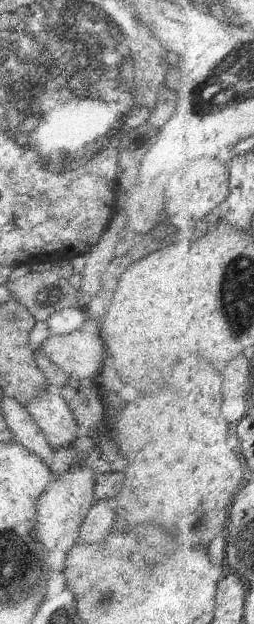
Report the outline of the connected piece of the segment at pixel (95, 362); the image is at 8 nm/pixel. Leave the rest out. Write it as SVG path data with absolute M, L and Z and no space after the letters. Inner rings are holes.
M78 329L66 335L49 336L41 347L65 374L79 380L99 374L99 364L103 364L105 356L103 340L99 338L97 342L97 338Z

